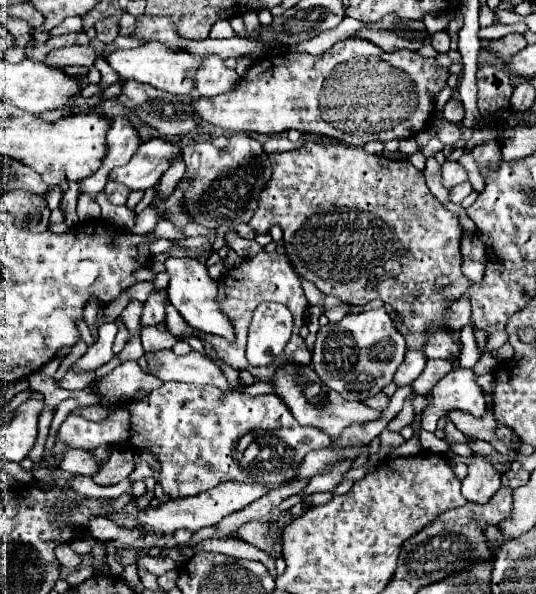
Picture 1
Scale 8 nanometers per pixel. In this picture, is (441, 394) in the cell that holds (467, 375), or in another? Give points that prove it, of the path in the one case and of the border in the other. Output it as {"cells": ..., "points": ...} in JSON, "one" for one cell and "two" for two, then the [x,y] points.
{"cells":"one","points":[[454,386]]}

